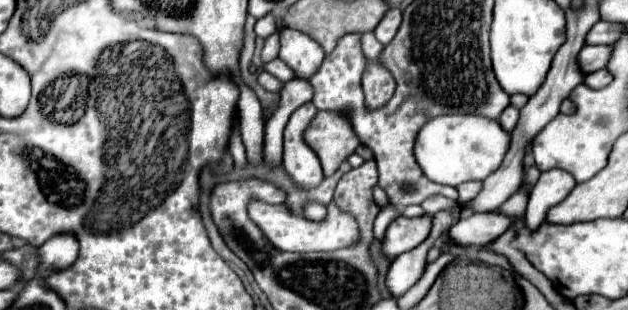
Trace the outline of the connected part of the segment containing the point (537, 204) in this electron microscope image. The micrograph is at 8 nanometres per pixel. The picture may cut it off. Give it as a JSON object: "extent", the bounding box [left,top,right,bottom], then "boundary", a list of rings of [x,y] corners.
{"extent":[525,170,575,232],"boundary":[[[547,170],[539,176],[537,184],[533,186],[529,194],[529,204],[527,204],[527,216],[525,224],[531,232],[535,232],[541,222],[545,220],[545,212],[559,204],[573,188],[575,188],[575,178],[567,174],[565,170]]]}

